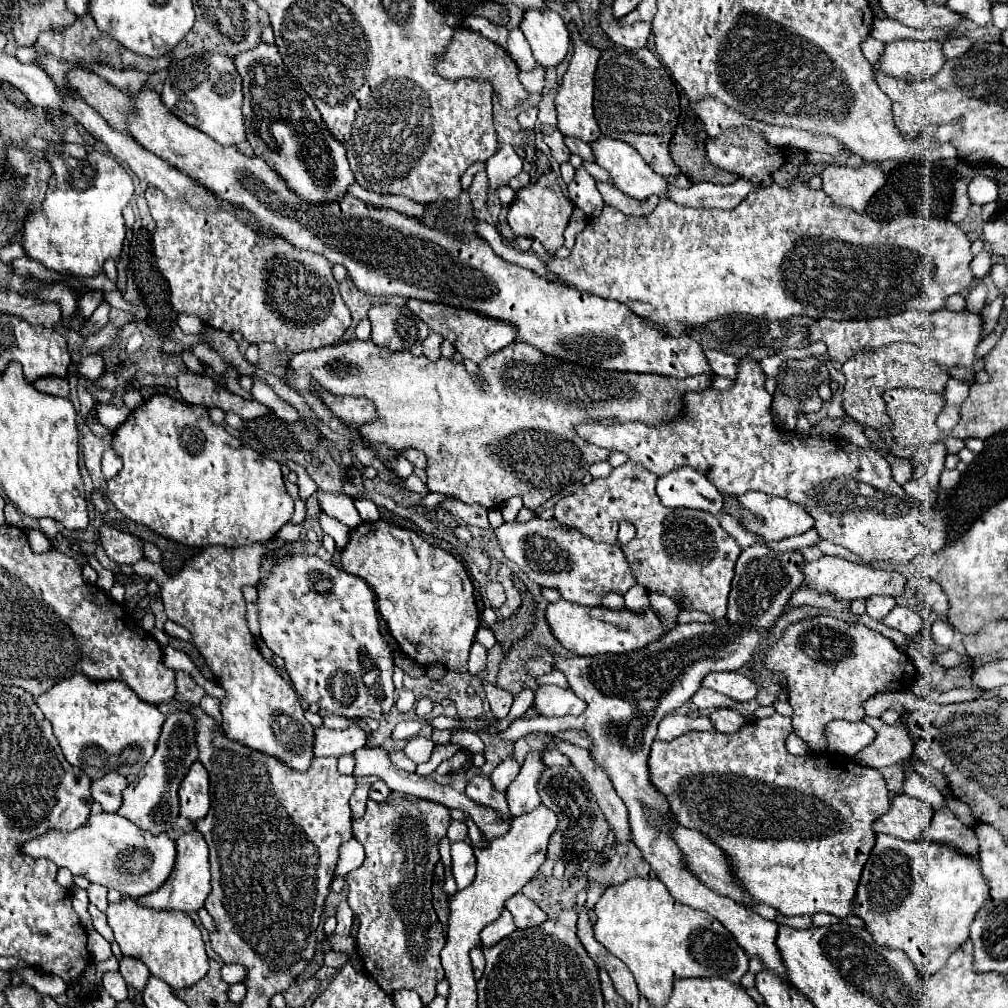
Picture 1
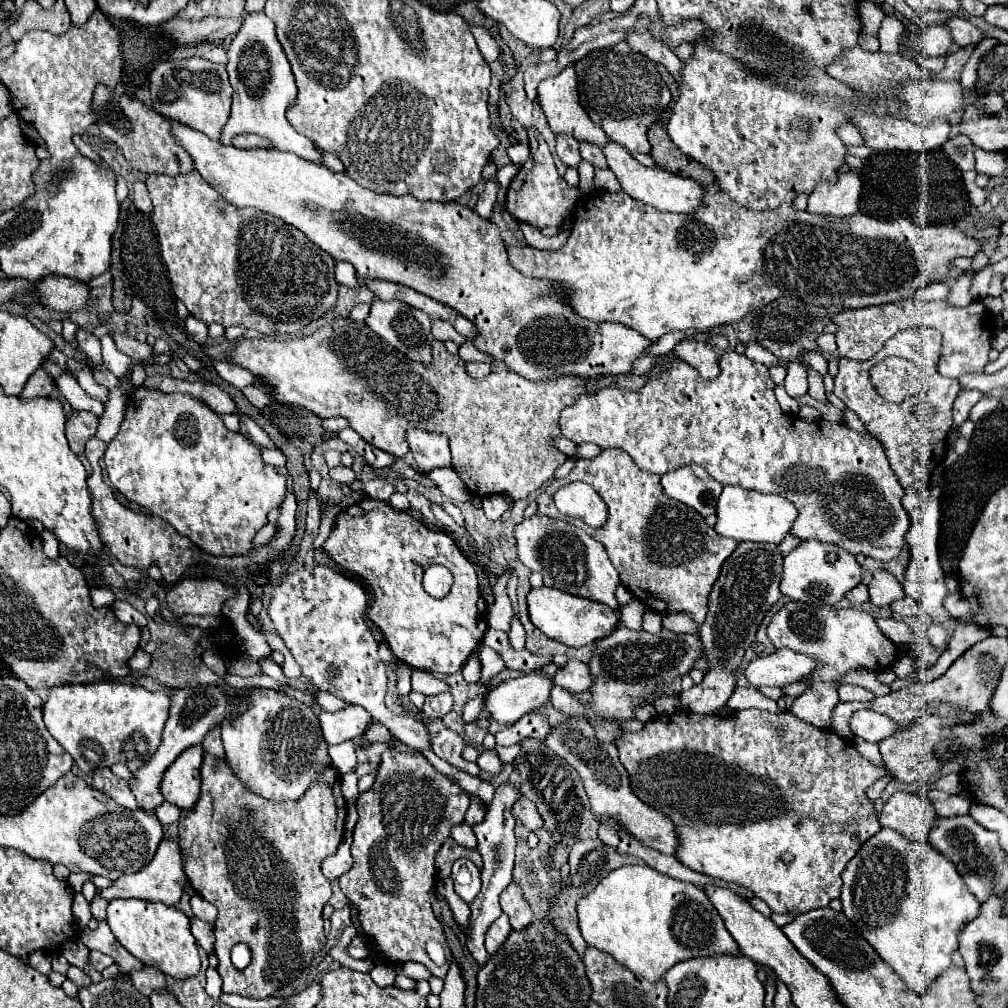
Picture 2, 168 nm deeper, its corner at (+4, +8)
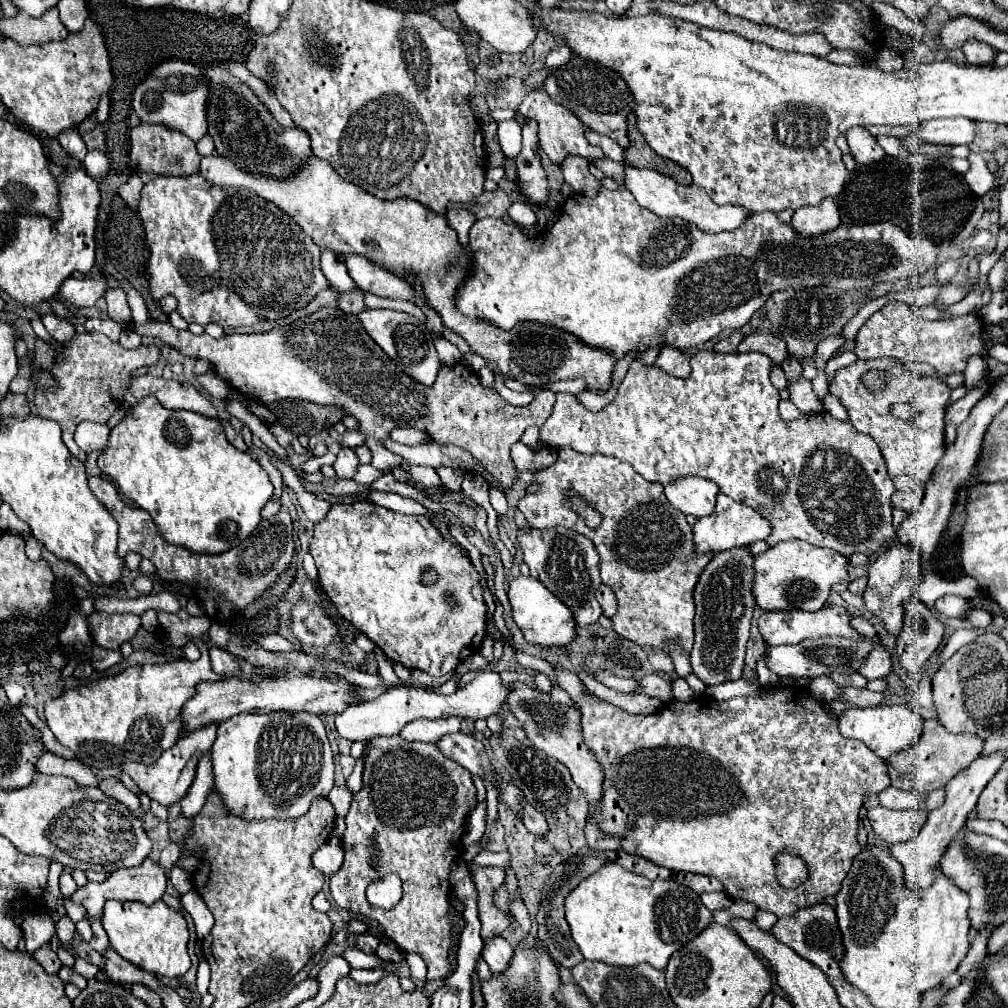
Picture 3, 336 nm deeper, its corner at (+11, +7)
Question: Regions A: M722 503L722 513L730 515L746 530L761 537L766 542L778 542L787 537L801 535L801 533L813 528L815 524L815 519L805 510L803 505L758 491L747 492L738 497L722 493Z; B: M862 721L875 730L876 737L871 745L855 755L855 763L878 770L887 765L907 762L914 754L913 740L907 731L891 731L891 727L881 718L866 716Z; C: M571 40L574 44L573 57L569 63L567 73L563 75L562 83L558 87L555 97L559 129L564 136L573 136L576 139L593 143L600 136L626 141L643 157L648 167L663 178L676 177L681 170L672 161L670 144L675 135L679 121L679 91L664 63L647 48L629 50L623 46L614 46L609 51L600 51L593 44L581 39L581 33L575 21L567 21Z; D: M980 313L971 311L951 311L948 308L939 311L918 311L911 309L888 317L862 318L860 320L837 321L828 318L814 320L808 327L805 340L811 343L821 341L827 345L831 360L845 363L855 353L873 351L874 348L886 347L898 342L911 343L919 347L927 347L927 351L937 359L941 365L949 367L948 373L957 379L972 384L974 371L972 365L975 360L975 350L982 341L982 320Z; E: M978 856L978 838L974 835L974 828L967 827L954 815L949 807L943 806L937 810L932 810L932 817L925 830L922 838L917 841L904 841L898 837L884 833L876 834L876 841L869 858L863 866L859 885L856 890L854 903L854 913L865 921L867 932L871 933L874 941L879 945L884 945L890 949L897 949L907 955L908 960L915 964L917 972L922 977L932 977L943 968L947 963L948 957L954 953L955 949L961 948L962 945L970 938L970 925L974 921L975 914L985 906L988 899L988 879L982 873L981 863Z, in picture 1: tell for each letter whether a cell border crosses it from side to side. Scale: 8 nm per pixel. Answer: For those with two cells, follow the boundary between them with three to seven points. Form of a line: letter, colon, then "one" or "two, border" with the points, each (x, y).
A: two, border (738, 497), (738, 502), (743, 507), (760, 515), (763, 520), (747, 521), (743, 525)
B: one
C: two, border (602, 52), (598, 58), (593, 76), (593, 116), (600, 135)
D: one
E: two, border (921, 839), (944, 842), (954, 846), (961, 852), (976, 857)

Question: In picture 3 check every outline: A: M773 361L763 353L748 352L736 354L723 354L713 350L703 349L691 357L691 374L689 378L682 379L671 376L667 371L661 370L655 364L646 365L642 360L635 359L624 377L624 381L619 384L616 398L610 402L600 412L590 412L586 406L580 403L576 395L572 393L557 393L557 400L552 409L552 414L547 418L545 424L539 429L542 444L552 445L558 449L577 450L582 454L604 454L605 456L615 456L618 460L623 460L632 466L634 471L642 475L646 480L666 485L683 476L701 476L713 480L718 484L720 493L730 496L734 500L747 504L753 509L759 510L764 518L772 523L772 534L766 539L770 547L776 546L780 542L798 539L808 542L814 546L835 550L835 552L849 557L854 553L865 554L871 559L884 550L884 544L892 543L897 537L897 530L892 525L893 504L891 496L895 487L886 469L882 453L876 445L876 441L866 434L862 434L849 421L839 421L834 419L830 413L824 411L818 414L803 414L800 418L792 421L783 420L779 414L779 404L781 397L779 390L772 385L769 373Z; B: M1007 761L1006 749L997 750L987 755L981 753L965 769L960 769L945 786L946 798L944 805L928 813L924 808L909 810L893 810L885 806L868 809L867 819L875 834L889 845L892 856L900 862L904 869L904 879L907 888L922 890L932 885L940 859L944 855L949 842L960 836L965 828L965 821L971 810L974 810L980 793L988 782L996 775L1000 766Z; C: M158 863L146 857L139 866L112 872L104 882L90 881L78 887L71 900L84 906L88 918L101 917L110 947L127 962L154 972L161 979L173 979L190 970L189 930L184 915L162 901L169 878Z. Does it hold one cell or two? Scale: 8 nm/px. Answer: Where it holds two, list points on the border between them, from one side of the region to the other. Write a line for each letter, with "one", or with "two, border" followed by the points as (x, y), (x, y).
A: one
B: two, border (929, 813), (923, 825), (913, 837), (908, 841), (889, 845)
C: two, border (161, 901), (146, 904), (136, 900), (109, 899), (102, 906), (101, 916)

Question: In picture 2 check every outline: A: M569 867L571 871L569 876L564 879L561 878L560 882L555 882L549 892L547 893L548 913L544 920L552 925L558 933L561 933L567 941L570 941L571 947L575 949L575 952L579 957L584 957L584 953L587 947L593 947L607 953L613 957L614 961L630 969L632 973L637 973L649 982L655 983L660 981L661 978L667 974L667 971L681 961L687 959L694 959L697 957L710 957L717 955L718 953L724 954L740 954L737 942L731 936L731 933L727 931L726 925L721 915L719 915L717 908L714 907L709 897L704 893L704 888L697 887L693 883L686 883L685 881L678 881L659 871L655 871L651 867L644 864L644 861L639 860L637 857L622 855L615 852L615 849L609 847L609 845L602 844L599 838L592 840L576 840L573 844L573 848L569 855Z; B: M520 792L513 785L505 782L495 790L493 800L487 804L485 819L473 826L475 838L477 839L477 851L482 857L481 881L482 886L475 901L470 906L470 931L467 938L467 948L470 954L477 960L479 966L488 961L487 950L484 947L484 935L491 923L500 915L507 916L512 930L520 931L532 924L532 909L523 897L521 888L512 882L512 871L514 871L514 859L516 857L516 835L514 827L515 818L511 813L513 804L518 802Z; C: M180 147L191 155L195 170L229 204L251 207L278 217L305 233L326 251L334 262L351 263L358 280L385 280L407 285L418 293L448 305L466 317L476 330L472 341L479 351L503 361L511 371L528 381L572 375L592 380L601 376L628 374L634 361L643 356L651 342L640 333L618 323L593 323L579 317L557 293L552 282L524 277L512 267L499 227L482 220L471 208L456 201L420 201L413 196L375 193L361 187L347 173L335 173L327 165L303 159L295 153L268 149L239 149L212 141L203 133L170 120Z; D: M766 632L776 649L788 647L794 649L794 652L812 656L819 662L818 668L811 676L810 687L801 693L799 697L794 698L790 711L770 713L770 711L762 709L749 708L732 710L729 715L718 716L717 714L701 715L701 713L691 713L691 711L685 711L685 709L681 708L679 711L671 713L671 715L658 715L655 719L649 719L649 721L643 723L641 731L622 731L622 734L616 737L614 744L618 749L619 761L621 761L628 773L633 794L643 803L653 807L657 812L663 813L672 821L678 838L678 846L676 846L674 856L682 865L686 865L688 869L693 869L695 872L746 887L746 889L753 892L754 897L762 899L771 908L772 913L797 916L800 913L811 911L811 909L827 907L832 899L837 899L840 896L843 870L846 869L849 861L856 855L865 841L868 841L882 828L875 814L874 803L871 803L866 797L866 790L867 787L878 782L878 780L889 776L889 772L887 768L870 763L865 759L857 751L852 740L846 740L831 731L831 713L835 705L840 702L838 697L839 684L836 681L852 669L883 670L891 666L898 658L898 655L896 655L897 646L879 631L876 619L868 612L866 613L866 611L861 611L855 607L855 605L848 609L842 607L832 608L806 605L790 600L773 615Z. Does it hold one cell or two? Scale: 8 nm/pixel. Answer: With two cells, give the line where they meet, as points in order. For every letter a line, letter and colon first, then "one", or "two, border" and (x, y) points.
A: two, border (643, 864), (627, 863), (614, 868), (576, 903), (578, 929), (588, 945)
B: two, border (511, 881), (499, 896), (499, 905), (502, 913)
C: one
D: two, border (790, 712), (816, 727), (829, 728)

